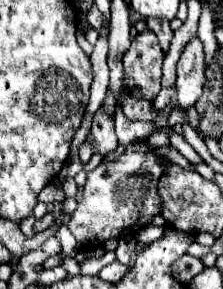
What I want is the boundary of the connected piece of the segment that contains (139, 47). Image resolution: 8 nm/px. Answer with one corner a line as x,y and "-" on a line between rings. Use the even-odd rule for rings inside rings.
152,30
140,32
130,50
124,54
124,70
126,70
126,86
132,92
138,88
142,98
152,102
160,92
162,80
162,60
164,50
158,44
158,38

